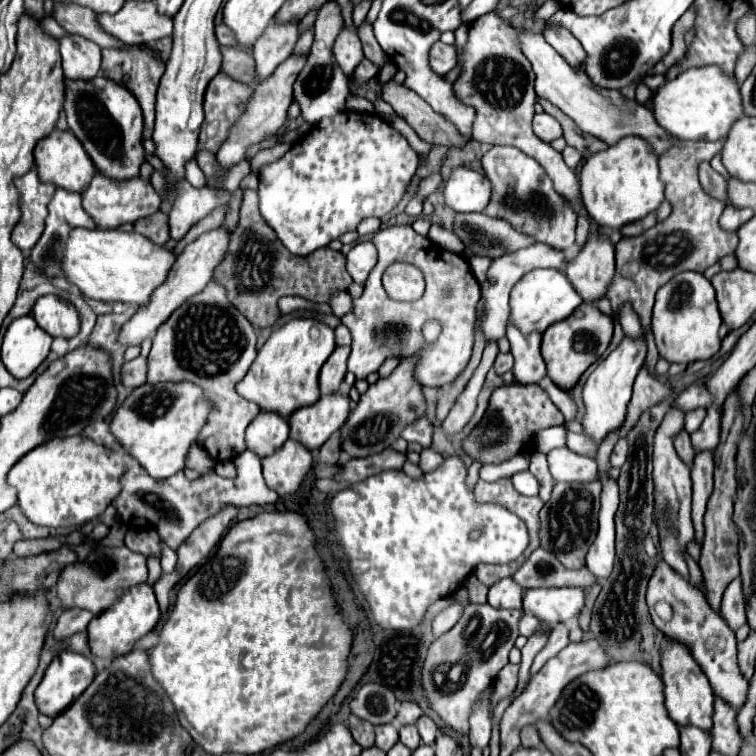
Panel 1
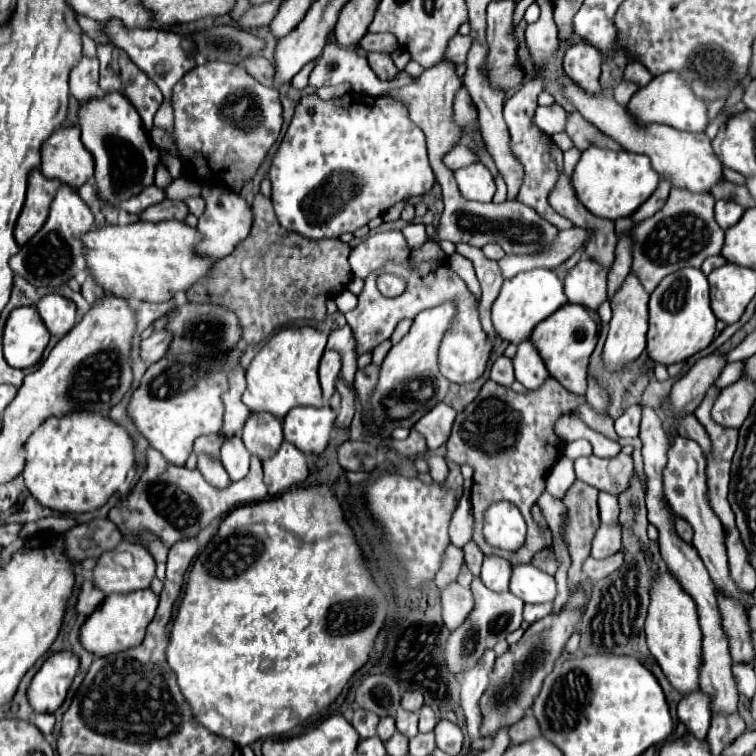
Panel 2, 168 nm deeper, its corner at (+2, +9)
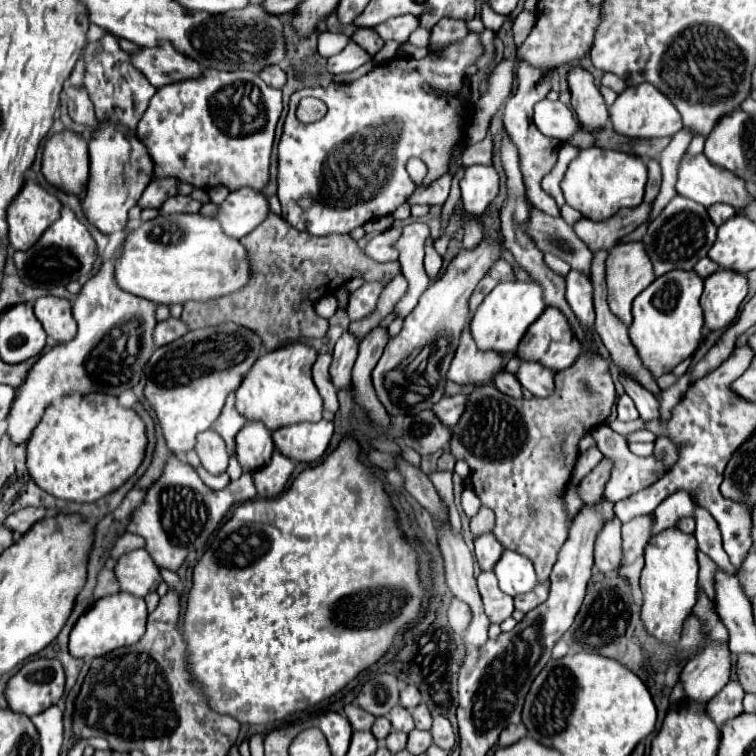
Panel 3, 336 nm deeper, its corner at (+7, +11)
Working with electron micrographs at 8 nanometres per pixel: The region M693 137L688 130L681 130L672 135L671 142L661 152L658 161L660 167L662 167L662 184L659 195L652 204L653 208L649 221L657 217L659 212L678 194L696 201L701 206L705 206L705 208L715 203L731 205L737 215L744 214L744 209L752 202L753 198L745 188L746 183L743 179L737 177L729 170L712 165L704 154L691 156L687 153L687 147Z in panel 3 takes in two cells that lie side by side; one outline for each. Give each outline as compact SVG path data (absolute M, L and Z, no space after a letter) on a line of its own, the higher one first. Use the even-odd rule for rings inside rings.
M681 130L672 135L671 142L663 150L658 158L660 167L662 167L662 184L659 195L655 198L650 213L649 221L657 217L659 212L671 202L671 199L678 195L676 190L676 181L678 178L679 166L687 153L687 147L694 136L688 130Z
M686 153L679 166L675 187L679 195L692 199L705 208L715 203L725 203L731 205L737 215L742 215L753 200L745 185L745 181L731 171L712 165L704 154L691 156Z

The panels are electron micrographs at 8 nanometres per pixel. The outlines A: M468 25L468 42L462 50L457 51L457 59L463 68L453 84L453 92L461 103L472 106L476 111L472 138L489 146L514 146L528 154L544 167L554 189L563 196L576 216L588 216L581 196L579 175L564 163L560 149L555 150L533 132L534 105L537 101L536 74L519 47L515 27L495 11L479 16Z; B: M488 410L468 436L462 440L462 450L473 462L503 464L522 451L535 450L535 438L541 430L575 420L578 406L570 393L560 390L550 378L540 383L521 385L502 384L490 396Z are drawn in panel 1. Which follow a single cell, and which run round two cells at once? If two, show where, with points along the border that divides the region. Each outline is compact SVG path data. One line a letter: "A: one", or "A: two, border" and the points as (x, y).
A: one
B: two, border (539, 383), (552, 402), (565, 420)

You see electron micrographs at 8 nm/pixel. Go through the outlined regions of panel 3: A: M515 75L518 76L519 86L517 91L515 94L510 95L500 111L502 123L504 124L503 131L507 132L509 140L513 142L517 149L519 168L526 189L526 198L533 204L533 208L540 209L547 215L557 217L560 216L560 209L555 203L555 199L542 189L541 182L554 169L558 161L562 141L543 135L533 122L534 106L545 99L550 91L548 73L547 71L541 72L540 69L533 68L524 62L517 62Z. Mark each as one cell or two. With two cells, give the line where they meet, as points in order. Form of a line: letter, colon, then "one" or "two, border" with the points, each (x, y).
A: one

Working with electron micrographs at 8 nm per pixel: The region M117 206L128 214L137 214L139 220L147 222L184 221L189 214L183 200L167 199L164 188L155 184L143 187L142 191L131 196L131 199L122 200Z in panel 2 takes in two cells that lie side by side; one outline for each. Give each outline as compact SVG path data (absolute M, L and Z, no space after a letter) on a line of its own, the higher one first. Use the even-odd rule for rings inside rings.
M152 184L149 185L149 187L143 187L142 191L131 196L131 199L122 200L117 206L128 214L139 215L142 211L146 210L147 207L164 201L164 198L166 198L164 188L159 188L157 185Z
M164 198L161 203L156 203L142 211L139 220L147 222L159 221L184 221L189 214L188 207L183 200L171 200Z

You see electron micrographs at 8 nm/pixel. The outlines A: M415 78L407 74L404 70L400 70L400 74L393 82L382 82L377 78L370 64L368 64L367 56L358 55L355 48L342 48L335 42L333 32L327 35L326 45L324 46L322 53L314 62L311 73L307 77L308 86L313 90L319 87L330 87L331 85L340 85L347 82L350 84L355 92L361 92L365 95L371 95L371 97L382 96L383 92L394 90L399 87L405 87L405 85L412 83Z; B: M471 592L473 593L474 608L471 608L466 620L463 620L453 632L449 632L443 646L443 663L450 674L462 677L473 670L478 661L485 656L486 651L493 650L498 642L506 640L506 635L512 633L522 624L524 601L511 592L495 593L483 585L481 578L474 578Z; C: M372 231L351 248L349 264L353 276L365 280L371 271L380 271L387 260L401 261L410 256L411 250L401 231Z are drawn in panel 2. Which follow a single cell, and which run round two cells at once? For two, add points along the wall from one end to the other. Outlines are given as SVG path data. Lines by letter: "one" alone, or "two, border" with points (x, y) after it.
A: one
B: one
C: one

